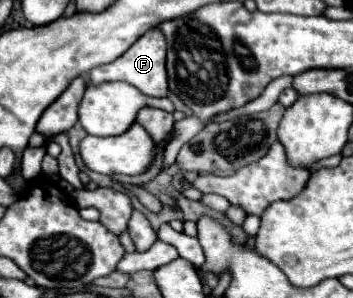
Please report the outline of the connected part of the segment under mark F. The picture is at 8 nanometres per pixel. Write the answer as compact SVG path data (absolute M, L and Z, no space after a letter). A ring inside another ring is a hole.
M153 27L145 35L141 35L119 59L115 59L113 63L99 65L99 67L91 69L91 73L89 73L91 83L125 81L125 83L137 87L143 95L167 97L169 89L167 89L167 71L165 71L165 51L167 51L167 43L165 43L163 31L159 27Z

